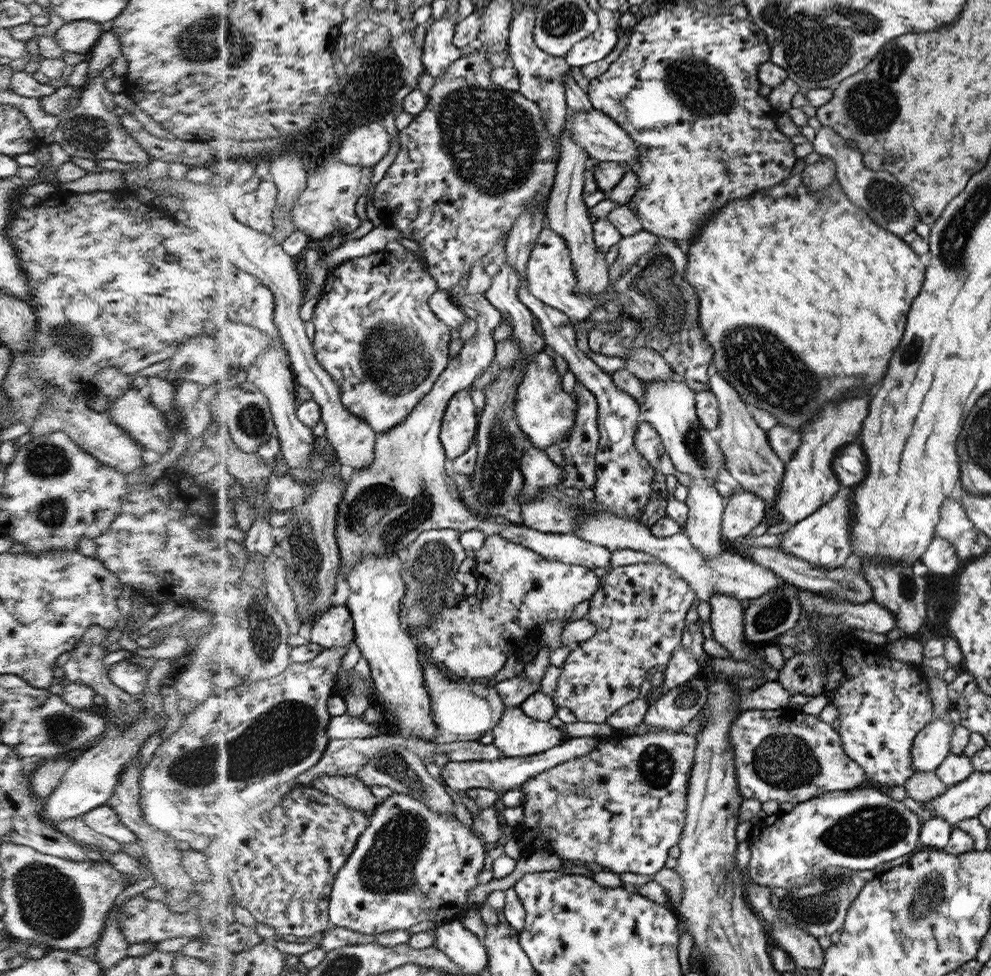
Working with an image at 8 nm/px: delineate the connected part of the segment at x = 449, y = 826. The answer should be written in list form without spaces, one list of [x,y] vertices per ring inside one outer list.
[[[394,793],[377,808],[377,811],[371,817],[371,826],[361,836],[349,862],[338,873],[333,890],[333,899],[331,900],[330,916],[332,924],[335,927],[350,928],[364,934],[379,935],[393,930],[408,930],[412,926],[420,924],[420,922],[426,922],[426,920],[446,923],[460,919],[464,911],[472,909],[472,906],[471,908],[466,906],[466,896],[469,895],[472,888],[479,885],[477,874],[484,868],[484,856],[486,856],[484,854],[484,844],[480,842],[480,838],[474,836],[468,830],[468,827],[458,820],[456,815],[434,812],[433,808],[427,806],[423,800],[414,798],[411,794]]]

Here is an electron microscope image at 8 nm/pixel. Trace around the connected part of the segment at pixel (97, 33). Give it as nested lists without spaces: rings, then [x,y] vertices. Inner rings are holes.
[[[90,20],[71,21],[58,30],[56,43],[65,52],[90,55],[100,36],[102,36],[100,23]]]

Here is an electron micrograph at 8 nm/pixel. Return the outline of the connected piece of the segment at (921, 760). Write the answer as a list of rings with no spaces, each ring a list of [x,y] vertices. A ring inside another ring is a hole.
[[[934,719],[913,740],[913,764],[915,772],[935,772],[952,754],[952,738],[955,724]]]

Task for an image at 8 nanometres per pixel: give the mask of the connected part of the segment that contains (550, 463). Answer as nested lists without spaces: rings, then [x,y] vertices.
[[[529,446],[520,457],[520,472],[522,472],[526,487],[543,488],[560,486],[563,481],[563,468],[557,465],[542,449]]]

